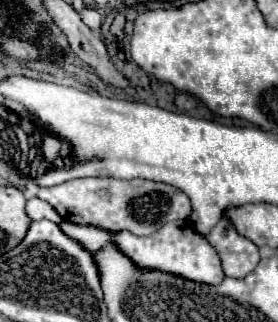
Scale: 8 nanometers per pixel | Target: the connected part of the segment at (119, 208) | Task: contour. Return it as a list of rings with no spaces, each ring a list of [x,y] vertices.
[[[77,178],[51,188],[39,188],[37,196],[49,202],[63,220],[73,224],[97,226],[109,232],[129,230],[135,236],[151,236],[163,224],[189,220],[193,206],[185,192],[175,186],[151,180],[115,180],[115,178]]]

